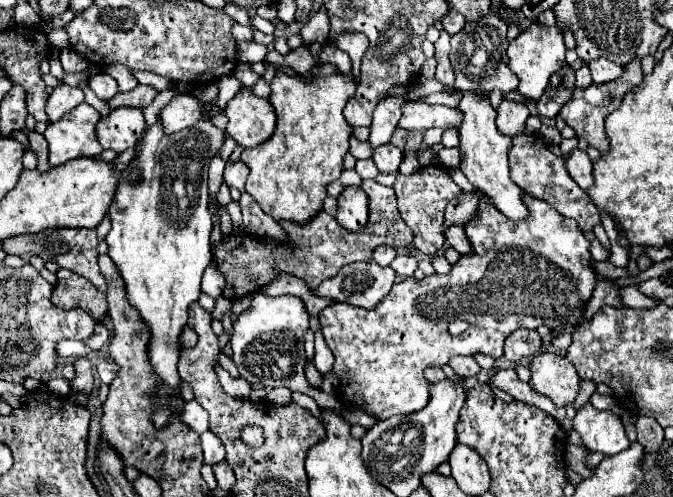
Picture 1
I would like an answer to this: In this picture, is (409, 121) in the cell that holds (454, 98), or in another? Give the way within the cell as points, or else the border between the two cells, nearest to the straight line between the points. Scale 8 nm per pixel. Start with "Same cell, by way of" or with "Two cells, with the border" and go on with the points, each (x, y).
Two cells, with the border (419, 100), (421, 101), (421, 103), (424, 104), (458, 107)

